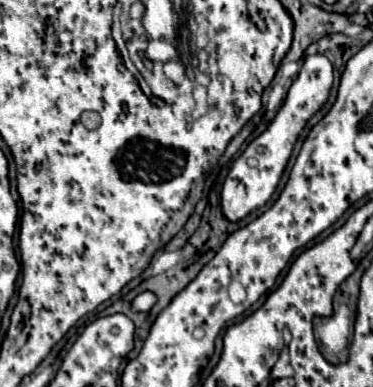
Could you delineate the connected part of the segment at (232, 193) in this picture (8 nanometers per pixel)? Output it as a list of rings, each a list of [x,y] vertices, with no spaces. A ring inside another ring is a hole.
[[[314,54],[314,56],[304,58],[304,66],[302,66],[298,78],[292,82],[288,96],[286,96],[282,108],[278,110],[276,118],[266,128],[266,132],[262,132],[258,138],[254,138],[248,144],[248,148],[234,160],[226,180],[222,184],[220,206],[222,206],[222,214],[230,222],[240,222],[250,212],[258,210],[260,206],[264,206],[270,200],[270,196],[274,194],[274,190],[286,170],[286,164],[290,160],[290,154],[292,154],[300,132],[304,130],[306,122],[326,104],[332,82],[334,82],[334,70],[326,56]]]

